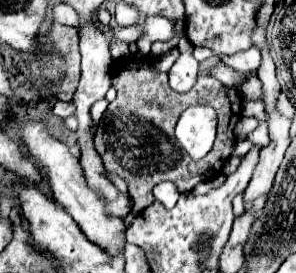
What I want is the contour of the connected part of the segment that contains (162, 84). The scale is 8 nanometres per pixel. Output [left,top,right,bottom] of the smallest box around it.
[96,57,242,215]

